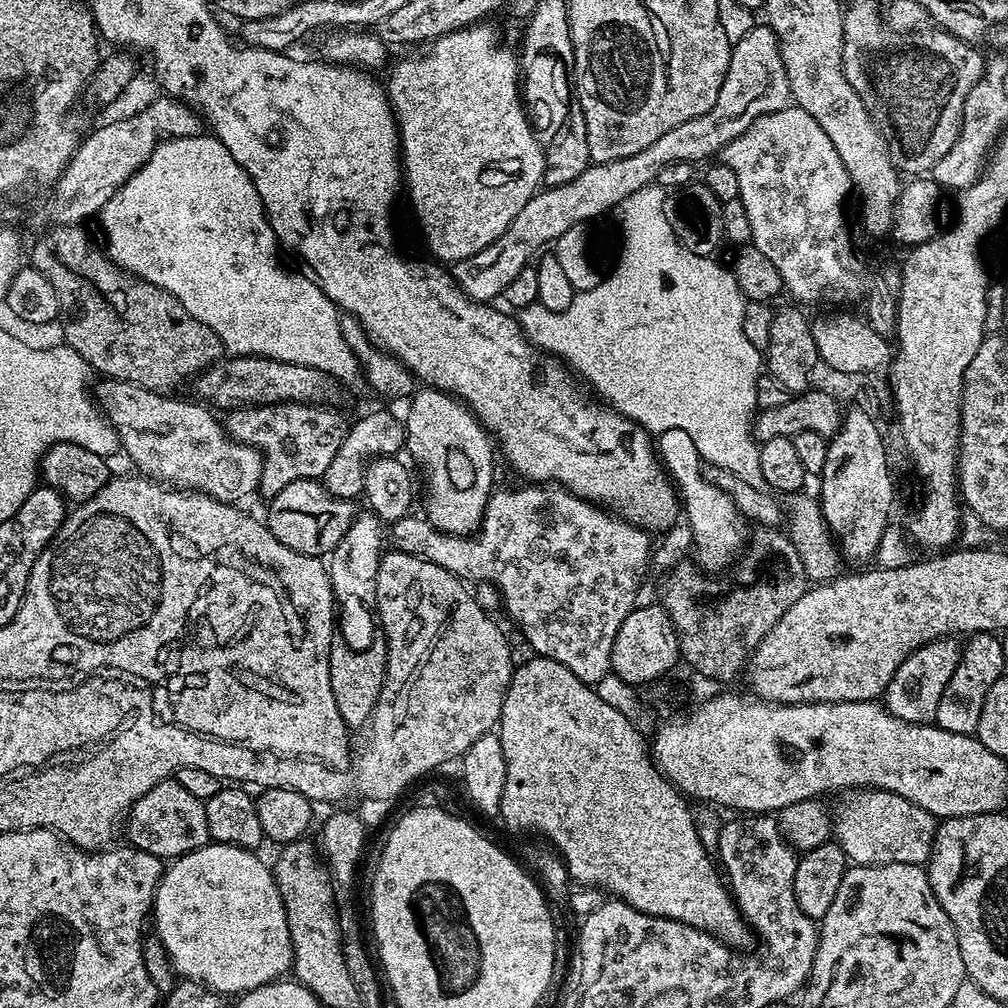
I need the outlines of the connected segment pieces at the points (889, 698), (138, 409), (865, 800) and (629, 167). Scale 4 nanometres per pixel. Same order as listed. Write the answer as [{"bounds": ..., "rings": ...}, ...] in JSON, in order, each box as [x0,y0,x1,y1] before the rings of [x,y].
[{"bounds":[882,638,962,724],"rings":[[[952,638],[931,640],[921,648],[915,648],[898,666],[894,678],[890,678],[890,686],[885,690],[882,703],[894,718],[902,718],[911,724],[933,723],[938,714],[938,702],[942,702],[942,694],[954,674],[954,670],[962,655],[961,645]]]},{"bounds":[94,379,264,504],"rings":[[[101,379],[94,388],[94,396],[99,407],[103,409],[108,421],[116,428],[120,436],[123,455],[128,455],[137,464],[143,475],[159,480],[177,490],[204,492],[224,504],[236,504],[255,493],[260,486],[264,473],[264,458],[248,444],[239,444],[224,430],[217,413],[211,407],[192,400],[172,400],[171,395],[151,392],[128,380]]]},{"bounds":[834,788,937,865],"rings":[[[869,788],[867,790],[845,790],[839,793],[840,800],[834,804],[834,840],[844,851],[847,859],[853,865],[857,864],[919,864],[927,865],[929,856],[932,855],[932,843],[936,837],[937,817],[930,815],[926,810],[922,810],[922,806],[914,806],[914,802],[906,802],[906,798],[902,798],[893,792],[886,792],[883,788]]]},{"bounds":[451,26,792,302],"rings":[[[755,26],[740,42],[732,45],[730,66],[726,70],[722,90],[718,90],[718,102],[714,102],[706,114],[690,118],[690,122],[682,122],[682,126],[674,126],[674,130],[662,134],[658,142],[646,146],[646,150],[638,150],[638,154],[630,154],[630,158],[592,164],[585,172],[578,174],[574,182],[537,191],[530,202],[522,206],[518,218],[506,226],[506,234],[490,242],[486,250],[478,250],[478,254],[451,265],[452,279],[472,300],[492,302],[495,301],[495,296],[496,299],[503,297],[506,286],[518,278],[520,271],[529,267],[541,250],[555,245],[557,238],[566,234],[566,230],[579,224],[587,225],[588,220],[611,208],[619,209],[624,200],[634,194],[634,190],[642,190],[653,183],[658,170],[670,162],[695,165],[696,160],[711,161],[751,124],[789,107],[791,100],[792,91],[786,76],[786,66],[782,62],[778,38],[772,28]]]}]

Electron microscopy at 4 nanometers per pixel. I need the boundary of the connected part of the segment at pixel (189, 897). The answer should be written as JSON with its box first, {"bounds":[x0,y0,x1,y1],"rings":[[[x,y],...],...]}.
{"bounds":[154,842,292,994],"rings":[[[210,842],[190,854],[176,857],[161,871],[154,901],[154,924],[156,920],[154,932],[157,936],[160,936],[163,946],[166,948],[166,954],[169,955],[169,960],[175,968],[177,977],[185,980],[195,980],[197,984],[204,984],[207,988],[211,988],[213,992],[243,994],[254,990],[258,986],[266,986],[281,979],[291,969],[292,943],[290,942],[290,926],[286,922],[286,910],[282,906],[282,894],[278,894],[278,886],[276,885],[273,869],[269,865],[267,868],[256,855],[257,853],[251,848],[239,848],[233,844]]]}

